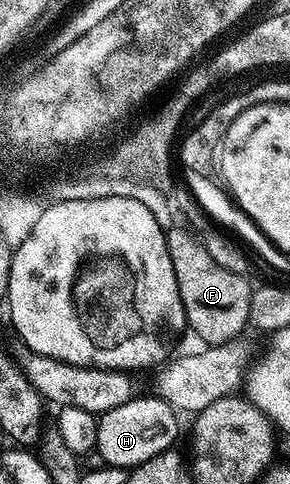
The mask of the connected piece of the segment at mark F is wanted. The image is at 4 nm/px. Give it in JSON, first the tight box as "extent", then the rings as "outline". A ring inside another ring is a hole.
{"extent":[165,226,253,345],"outline":[[[170,226],[165,240],[167,253],[171,253],[171,265],[175,265],[175,281],[179,285],[179,297],[183,301],[188,330],[193,330],[205,345],[234,342],[237,334],[246,330],[249,321],[253,296],[249,279],[219,265],[204,242],[181,227]]]}

